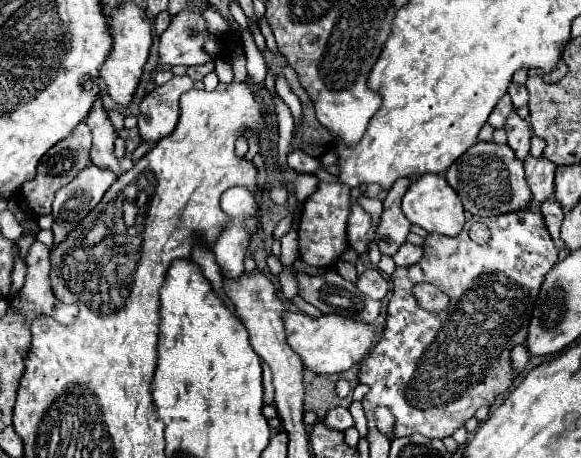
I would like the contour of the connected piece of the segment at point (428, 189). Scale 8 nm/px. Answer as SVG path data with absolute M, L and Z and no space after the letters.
M426 173L418 181L414 181L402 199L402 213L412 225L418 225L426 229L428 233L440 233L446 237L454 237L464 227L464 207L460 203L460 197L456 195L456 191L452 191L452 187L448 187L442 175Z

